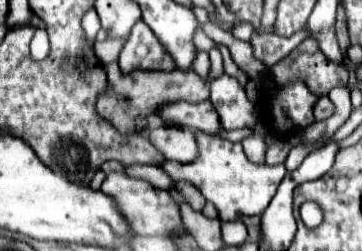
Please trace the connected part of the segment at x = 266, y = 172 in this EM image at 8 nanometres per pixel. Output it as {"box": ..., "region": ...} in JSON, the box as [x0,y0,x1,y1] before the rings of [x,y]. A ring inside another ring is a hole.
{"box":[163,131,285,221],"region":[[[195,131],[197,145],[199,145],[199,157],[193,163],[177,163],[177,161],[165,161],[163,169],[169,173],[169,177],[177,181],[189,181],[193,183],[207,201],[211,201],[217,211],[219,219],[223,221],[235,221],[237,215],[261,215],[269,201],[273,199],[281,175],[285,175],[285,165],[267,165],[267,163],[253,163],[247,159],[241,143],[231,143],[221,137],[205,135],[201,131]]]}

